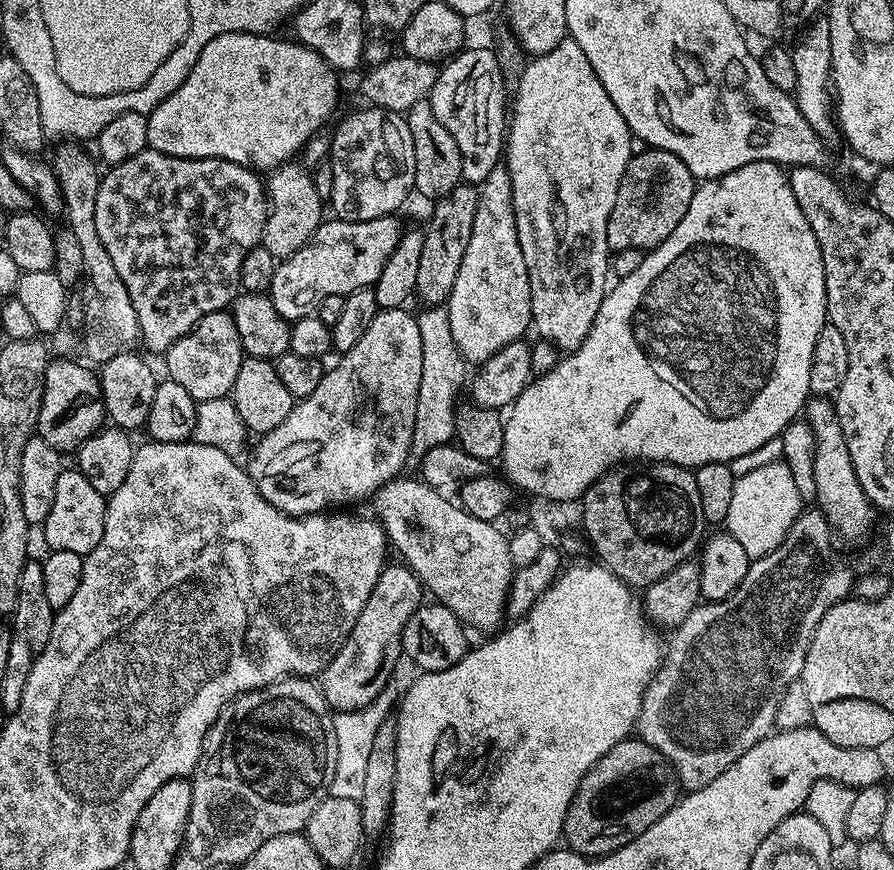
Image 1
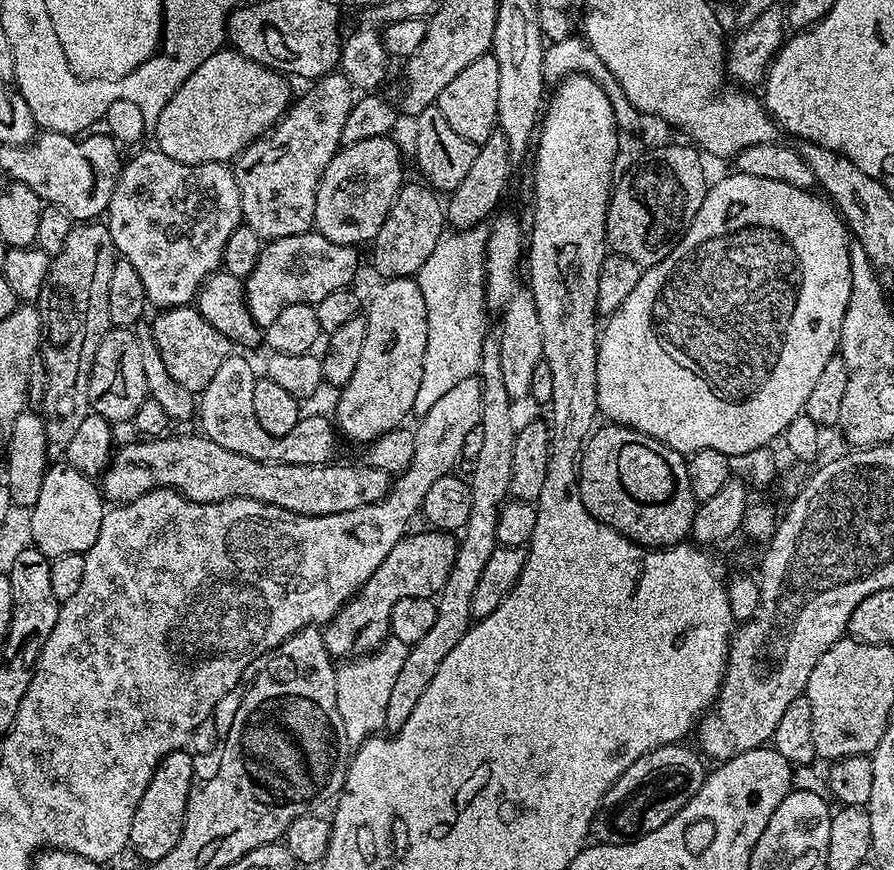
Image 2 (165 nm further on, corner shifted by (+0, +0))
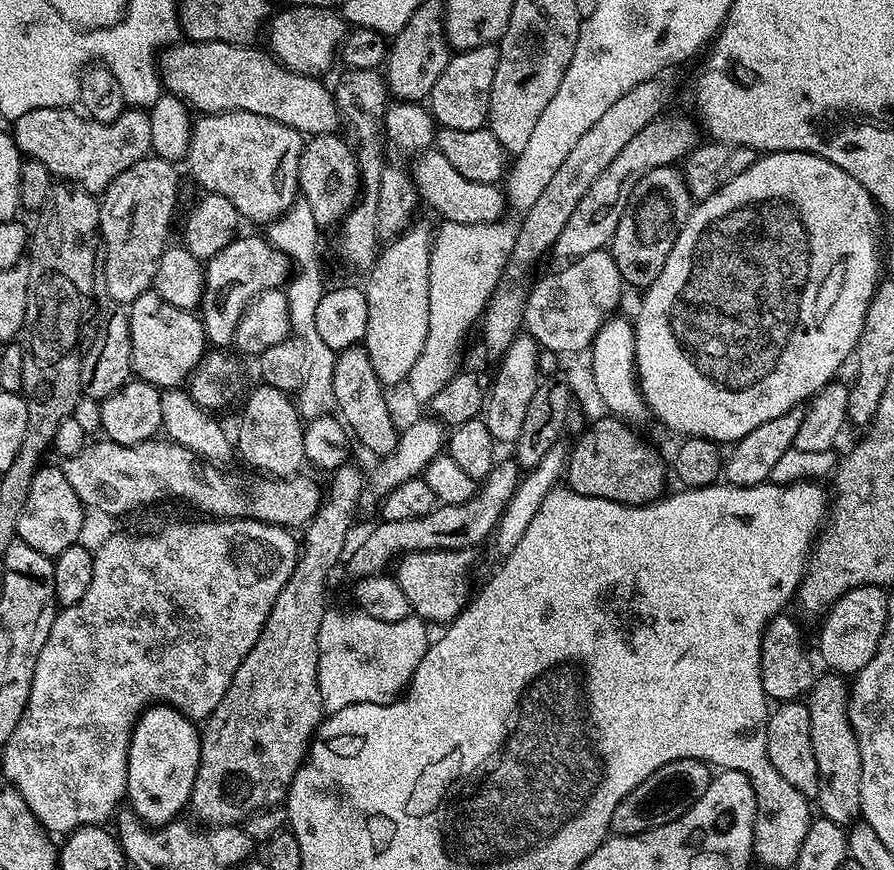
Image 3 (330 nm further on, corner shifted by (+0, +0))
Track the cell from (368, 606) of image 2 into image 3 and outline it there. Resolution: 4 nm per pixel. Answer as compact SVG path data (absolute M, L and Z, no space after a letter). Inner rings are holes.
M512 458L501 459L492 467L492 472L477 487L475 495L461 504L440 504L430 514L422 518L406 518L406 522L380 520L377 528L357 546L347 557L348 572L352 578L379 576L388 563L404 555L405 552L425 552L426 550L450 550L451 548L471 548L480 546L484 539L495 533L500 516L508 508L508 499L522 479L522 469Z

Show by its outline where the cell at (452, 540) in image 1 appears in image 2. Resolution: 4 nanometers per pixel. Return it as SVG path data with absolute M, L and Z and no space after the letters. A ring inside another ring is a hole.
M203 434L172 435L137 438L130 445L117 447L102 472L102 495L105 501L113 505L129 504L134 498L156 488L172 488L181 492L187 500L203 504L241 496L273 504L294 514L325 516L342 514L346 510L358 510L362 506L378 502L390 487L389 474L365 462L267 464L224 450Z

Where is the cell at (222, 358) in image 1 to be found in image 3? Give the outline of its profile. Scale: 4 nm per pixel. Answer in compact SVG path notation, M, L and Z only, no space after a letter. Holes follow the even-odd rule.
M155 290L135 298L128 308L128 325L132 376L161 390L181 387L203 362L210 348L199 315L195 311L170 306L170 302Z

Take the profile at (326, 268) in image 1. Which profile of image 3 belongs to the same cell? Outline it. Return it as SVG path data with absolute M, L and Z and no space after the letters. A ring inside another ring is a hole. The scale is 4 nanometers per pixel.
M237 235L226 250L207 261L204 270L204 297L200 299L198 315L204 324L209 345L220 350L227 349L235 341L238 322L249 304L266 290L280 288L290 276L287 256L268 243L263 235L244 235Z

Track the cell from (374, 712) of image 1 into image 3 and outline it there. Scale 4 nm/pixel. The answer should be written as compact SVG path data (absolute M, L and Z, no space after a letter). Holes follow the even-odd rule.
M330 608L318 630L319 693L330 714L350 705L391 704L407 687L430 643L427 623L415 614L401 622L383 622L353 613Z

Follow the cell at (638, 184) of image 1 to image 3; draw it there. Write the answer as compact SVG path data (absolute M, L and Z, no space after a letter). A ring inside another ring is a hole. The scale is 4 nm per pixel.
M679 167L655 168L636 183L610 245L620 276L629 289L649 288L654 278L662 274L662 266L666 266L666 258L670 258L670 250L674 250L674 242L693 207L692 195Z

